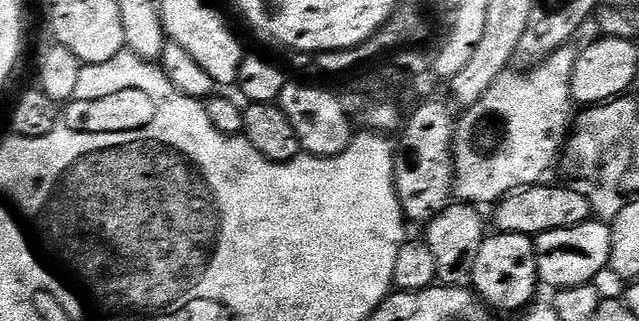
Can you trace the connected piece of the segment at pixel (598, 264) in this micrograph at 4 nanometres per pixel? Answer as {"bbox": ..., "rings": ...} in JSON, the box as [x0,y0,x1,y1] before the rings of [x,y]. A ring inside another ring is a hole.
{"bbox":[535,221,612,289],"rings":[[[589,221],[574,225],[574,229],[550,229],[550,233],[535,236],[536,264],[540,274],[539,282],[551,289],[577,287],[599,280],[610,261],[612,229],[607,222]]]}

